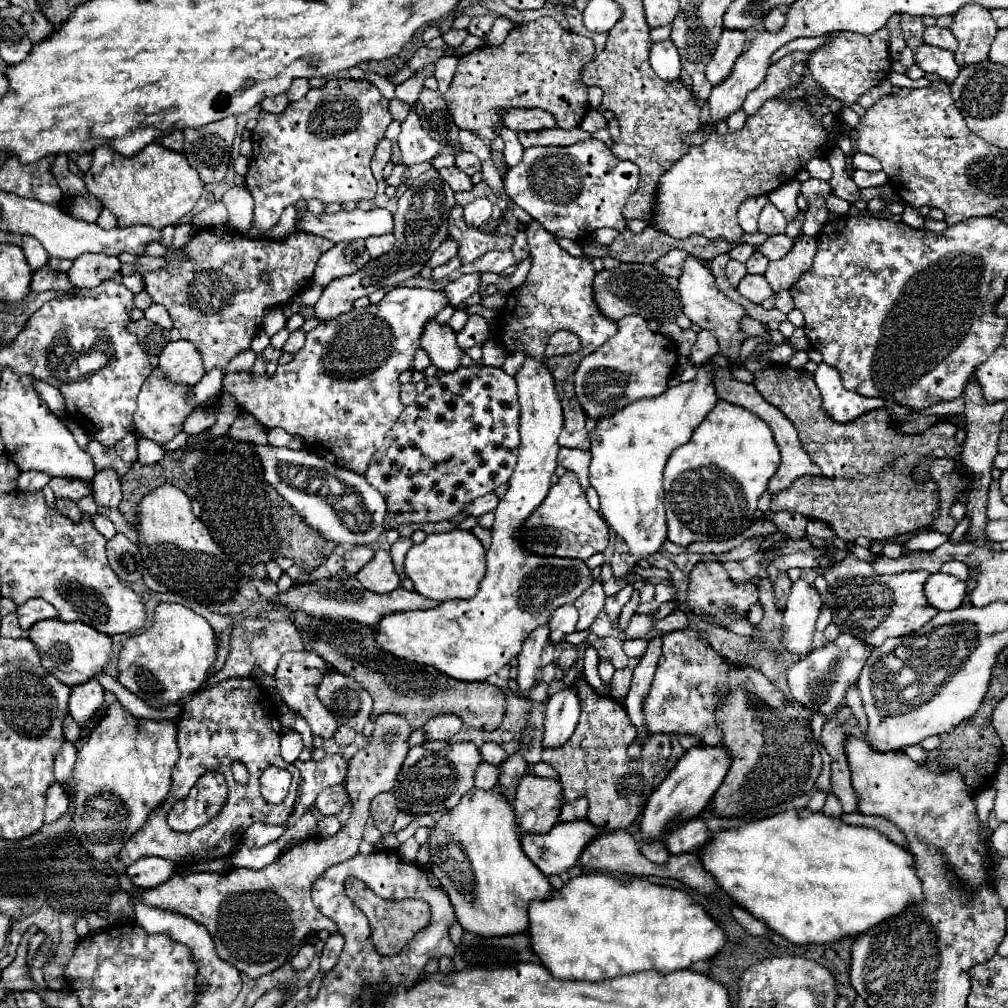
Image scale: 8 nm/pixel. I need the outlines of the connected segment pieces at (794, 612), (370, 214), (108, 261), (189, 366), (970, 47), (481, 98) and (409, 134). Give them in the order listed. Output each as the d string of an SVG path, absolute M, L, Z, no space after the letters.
M797 579L791 587L791 595L785 605L785 621L781 629L781 643L799 655L811 651L811 641L815 633L815 621L823 607L821 593L807 583Z
M309 209L303 215L295 217L295 231L307 235L319 235L331 239L333 243L339 241L353 241L353 239L367 239L373 235L393 233L393 215L387 209L371 209L371 211L339 211L339 213L321 213L313 215Z
M83 253L83 257L75 259L75 265L69 269L67 275L75 287L87 289L99 285L107 277L117 277L119 281L121 279L119 269L121 261L117 257L103 253Z
M183 339L169 343L161 351L159 367L167 373L169 381L175 381L181 385L195 385L207 373L195 343L183 341Z
M963 5L955 13L951 31L959 41L955 61L959 65L973 65L987 59L993 35L997 33L997 25L985 7Z
M541 17L537 21L515 27L509 33L509 37L505 39L503 47L481 47L469 55L463 55L459 59L451 87L445 93L445 103L447 103L447 109L451 111L457 127L477 133L479 137L493 139L497 135L493 131L493 125L499 123L499 109L503 109L503 107L525 107L525 109L539 107L539 109L551 113L561 129L573 129L581 123L583 115L589 109L587 87L581 79L581 69L593 57L595 57L595 47L589 37L565 31L551 17Z
M411 109L409 117L405 119L405 123L401 127L401 135L399 135L397 145L401 149L401 159L403 159L405 165L415 165L415 163L431 161L443 149L441 143L433 141L427 135L427 131L421 127L419 115L413 109Z

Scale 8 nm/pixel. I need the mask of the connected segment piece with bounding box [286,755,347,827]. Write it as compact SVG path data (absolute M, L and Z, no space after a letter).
M325 755L323 761L297 761L295 767L301 771L301 785L299 785L299 801L294 811L286 822L290 827L305 813L307 807L313 805L315 797L321 793L321 789L329 785L339 785L345 781L347 775L347 763L339 755Z

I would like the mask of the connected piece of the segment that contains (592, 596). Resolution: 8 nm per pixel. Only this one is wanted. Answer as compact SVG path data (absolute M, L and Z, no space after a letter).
M595 579L593 585L583 593L583 597L579 597L579 599L575 601L575 607L577 607L577 611L579 611L577 631L587 629L587 627L595 621L597 613L599 613L599 611L603 609L603 605L605 605L605 599L607 599L607 595L605 595L605 591L603 591L603 581L601 581L601 579Z

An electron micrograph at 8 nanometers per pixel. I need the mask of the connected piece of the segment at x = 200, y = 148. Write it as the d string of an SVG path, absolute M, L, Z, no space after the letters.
M227 117L197 129L183 131L185 157L199 171L203 183L217 183L225 177L231 159L235 127L235 117Z

